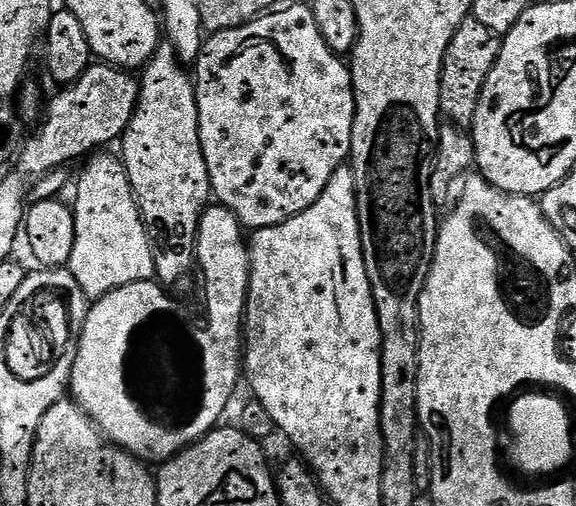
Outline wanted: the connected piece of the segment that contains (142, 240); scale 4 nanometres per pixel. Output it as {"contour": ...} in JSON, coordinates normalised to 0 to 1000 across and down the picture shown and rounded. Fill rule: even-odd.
{"contour":[[[167,300],[151,314],[153,330],[139,344],[128,397],[128,498],[122,498],[115,532],[135,553],[135,569],[142,569],[155,593],[184,585],[219,561],[260,557],[273,547],[273,504],[226,372],[215,322],[203,306],[200,312],[188,302],[194,300]]]}

